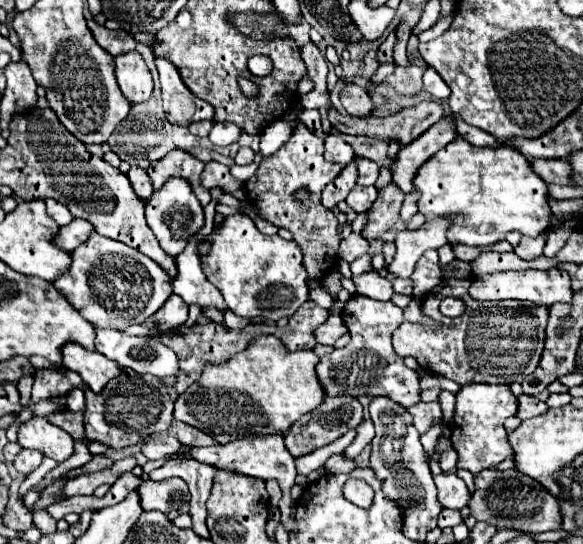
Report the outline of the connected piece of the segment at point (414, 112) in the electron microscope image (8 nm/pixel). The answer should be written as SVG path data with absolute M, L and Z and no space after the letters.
M422 101L420 105L412 107L412 109L402 109L392 117L362 117L362 119L354 119L354 117L344 117L340 115L332 105L328 109L328 119L334 125L334 129L338 133L346 133L346 135L364 135L364 137L376 137L376 139L388 139L388 141L398 141L400 147L408 145L410 141L414 141L416 137L420 137L424 131L428 131L442 115L442 107L434 101Z

